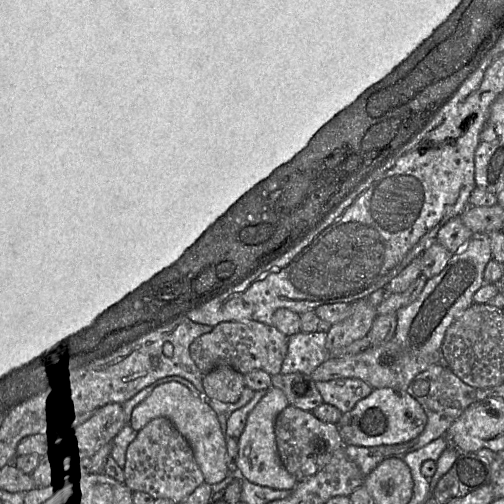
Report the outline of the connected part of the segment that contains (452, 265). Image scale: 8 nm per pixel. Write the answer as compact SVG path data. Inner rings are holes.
M474 234L462 249L453 253L439 274L427 280L416 300L396 311L397 326L393 339L418 357L439 354L447 329L473 303L475 292L485 283L483 273L491 259L488 234Z

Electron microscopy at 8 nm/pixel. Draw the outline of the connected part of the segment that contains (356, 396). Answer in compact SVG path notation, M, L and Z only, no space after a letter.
M356 378L316 381L323 402L338 408L343 414L351 411L358 401L371 394L373 388Z

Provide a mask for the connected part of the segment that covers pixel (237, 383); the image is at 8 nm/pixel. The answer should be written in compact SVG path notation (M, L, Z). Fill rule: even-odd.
M221 365L203 375L202 383L205 394L210 399L224 403L237 402L244 390L244 375L229 365Z

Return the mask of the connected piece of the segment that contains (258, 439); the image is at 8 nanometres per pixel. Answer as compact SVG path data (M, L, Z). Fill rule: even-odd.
M271 386L247 417L245 428L238 440L236 465L240 477L249 482L277 489L291 491L297 480L284 467L276 445L275 421L279 413L289 405L285 394Z

